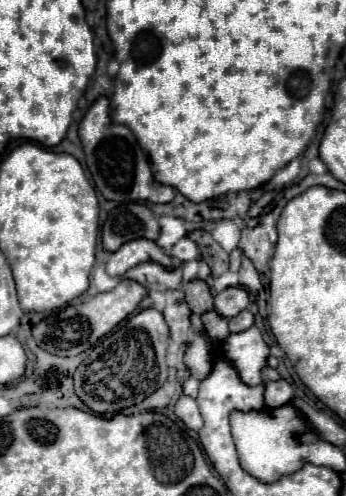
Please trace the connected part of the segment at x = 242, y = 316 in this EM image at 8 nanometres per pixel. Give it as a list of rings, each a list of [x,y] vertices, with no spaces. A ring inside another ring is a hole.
[[[242,310],[238,316],[234,316],[234,318],[228,320],[228,328],[230,328],[232,334],[234,332],[242,332],[242,330],[250,328],[252,324],[254,324],[254,316],[252,316],[250,310]]]

